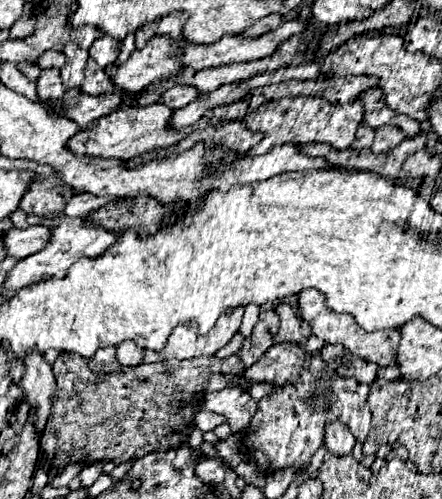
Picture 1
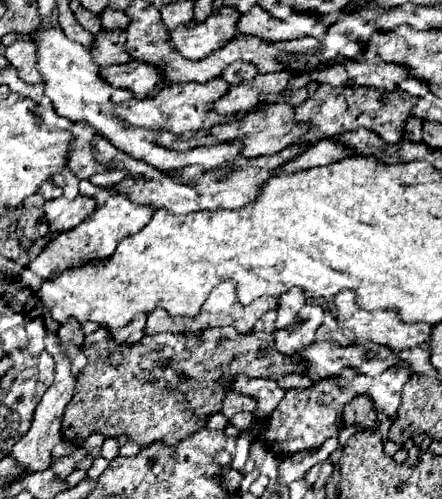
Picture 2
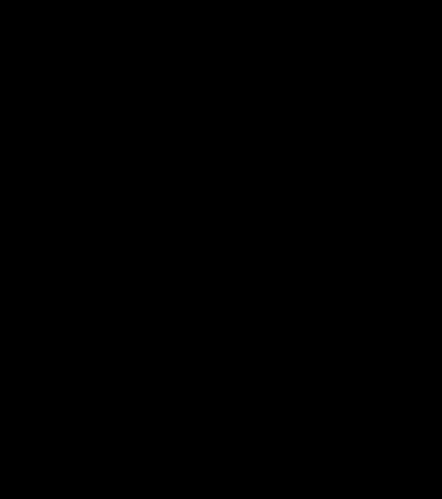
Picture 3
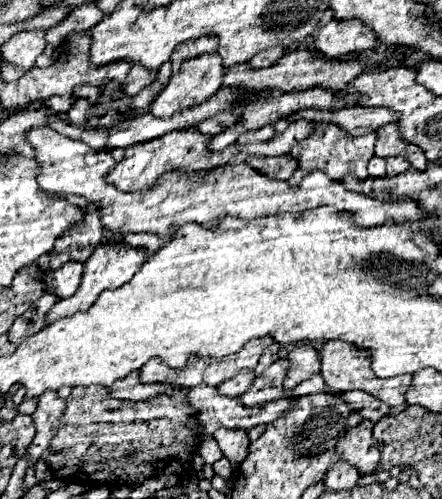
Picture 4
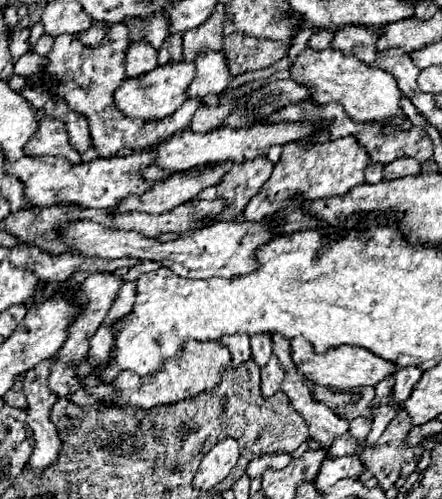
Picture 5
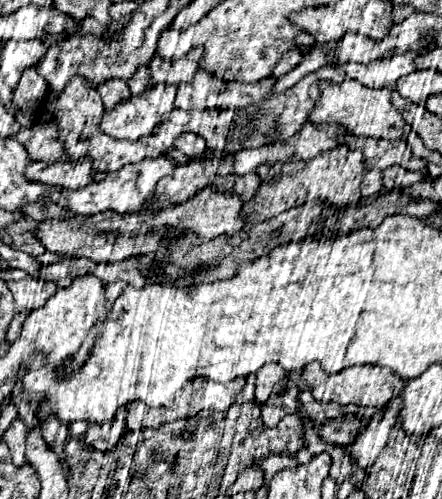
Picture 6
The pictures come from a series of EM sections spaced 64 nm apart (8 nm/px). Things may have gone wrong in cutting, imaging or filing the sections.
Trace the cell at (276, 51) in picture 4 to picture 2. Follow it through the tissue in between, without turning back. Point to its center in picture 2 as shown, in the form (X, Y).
(338, 1)

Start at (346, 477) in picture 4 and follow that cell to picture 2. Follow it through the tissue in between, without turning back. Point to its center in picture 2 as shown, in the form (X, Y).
(360, 413)

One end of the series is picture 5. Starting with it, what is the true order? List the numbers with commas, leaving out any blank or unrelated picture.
5, 6, 2, 1, 4

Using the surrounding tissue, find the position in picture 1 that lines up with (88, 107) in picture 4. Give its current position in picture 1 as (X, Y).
(57, 76)

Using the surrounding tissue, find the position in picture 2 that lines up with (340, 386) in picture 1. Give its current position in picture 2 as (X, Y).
(370, 377)

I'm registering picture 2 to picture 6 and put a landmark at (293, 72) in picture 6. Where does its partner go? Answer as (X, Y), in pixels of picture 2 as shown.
(345, 11)

